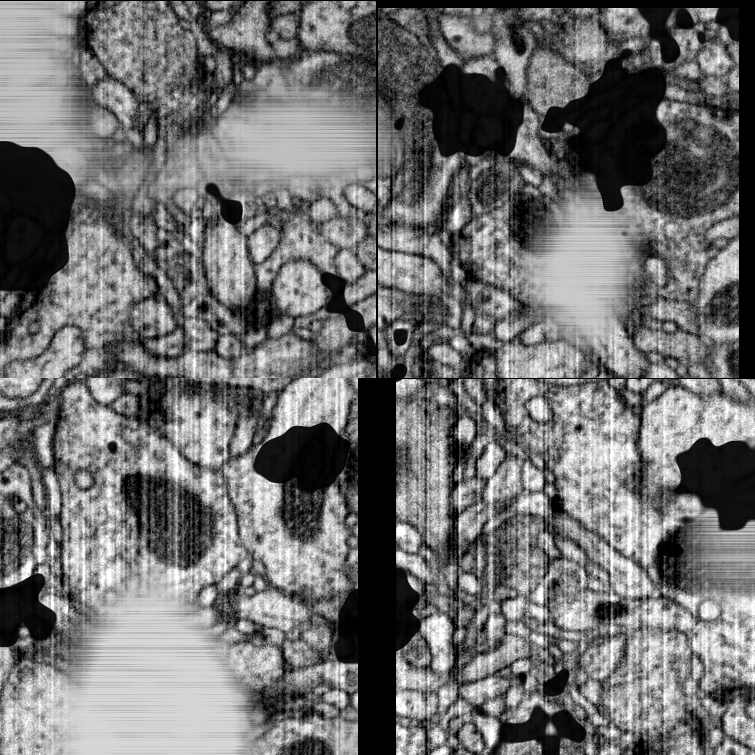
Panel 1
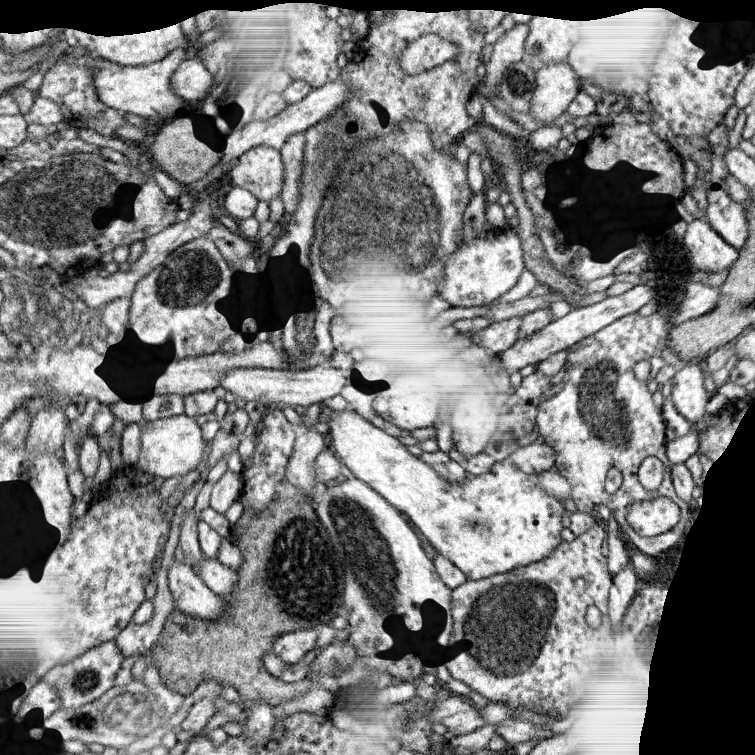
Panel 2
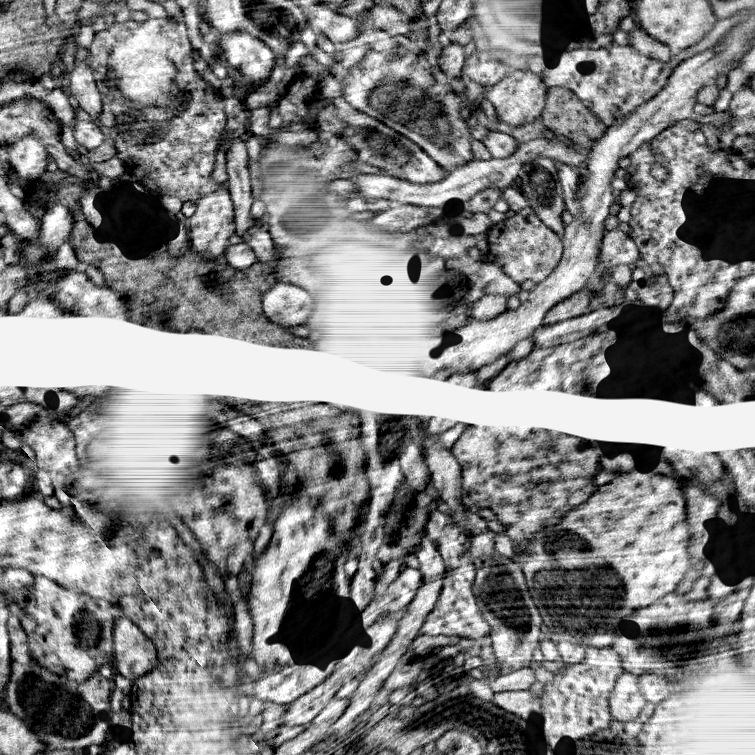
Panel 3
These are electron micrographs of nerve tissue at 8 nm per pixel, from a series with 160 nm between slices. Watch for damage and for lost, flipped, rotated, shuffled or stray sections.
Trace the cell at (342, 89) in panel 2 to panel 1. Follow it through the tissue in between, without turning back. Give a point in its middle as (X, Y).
(524, 146)

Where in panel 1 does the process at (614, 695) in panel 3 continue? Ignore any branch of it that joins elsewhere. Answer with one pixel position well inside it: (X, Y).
(645, 696)

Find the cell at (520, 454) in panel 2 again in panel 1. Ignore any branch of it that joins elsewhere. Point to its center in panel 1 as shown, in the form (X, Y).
(153, 319)

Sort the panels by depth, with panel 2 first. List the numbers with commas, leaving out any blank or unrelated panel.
2, 1, 3

